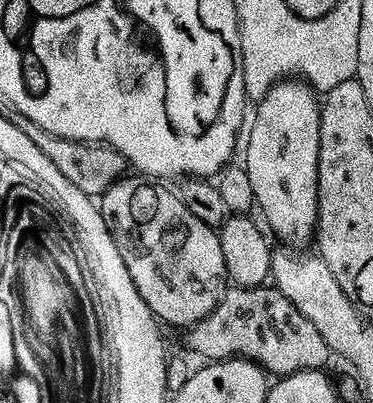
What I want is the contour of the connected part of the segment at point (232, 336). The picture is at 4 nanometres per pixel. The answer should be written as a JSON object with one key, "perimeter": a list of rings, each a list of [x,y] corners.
{"perimeter":[[[276,287],[261,289],[227,288],[222,302],[200,323],[185,330],[186,345],[198,357],[207,357],[210,363],[220,361],[255,361],[275,378],[290,377],[294,373],[312,373],[325,370],[332,360],[330,344],[288,303]]]}

